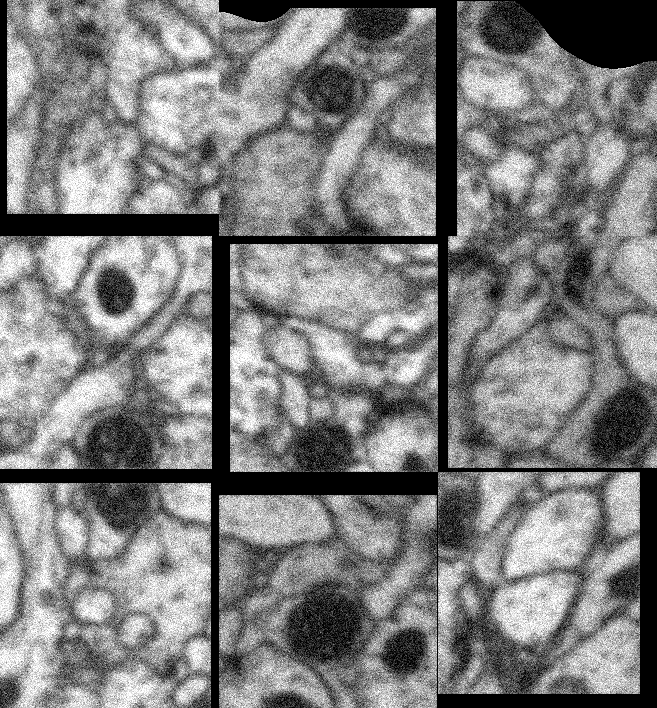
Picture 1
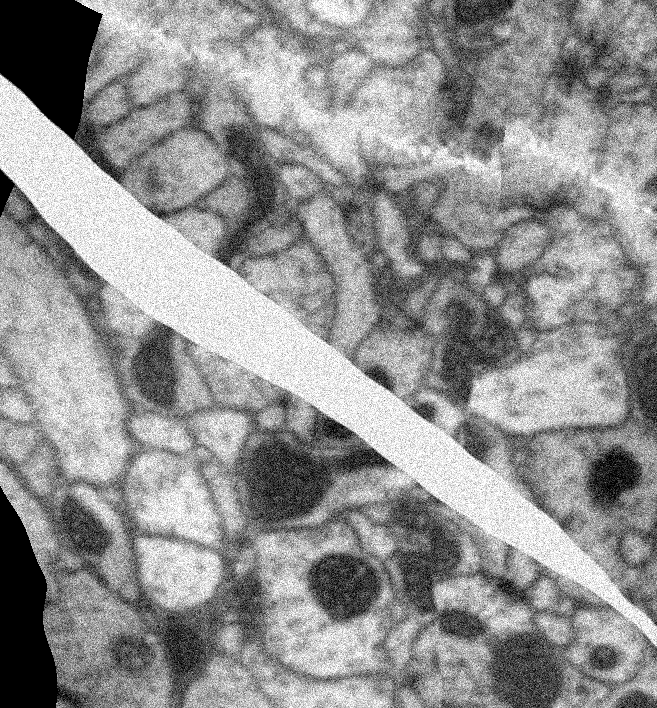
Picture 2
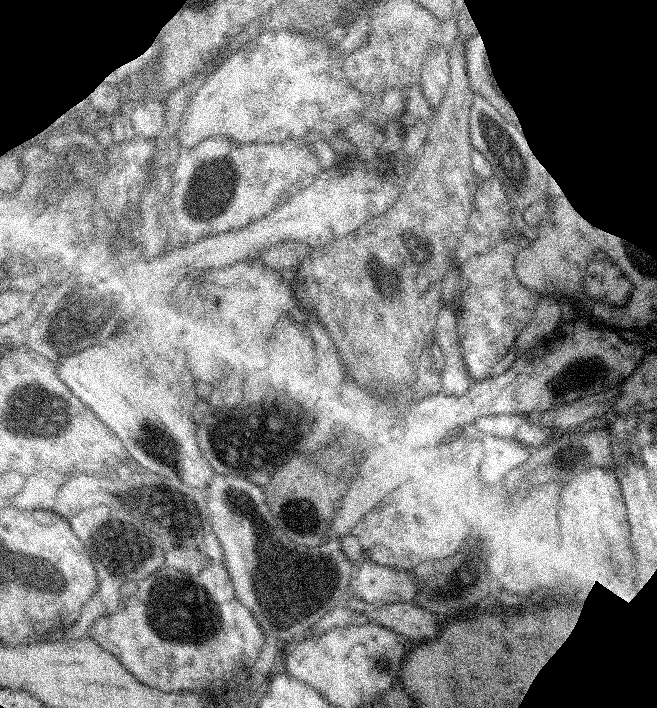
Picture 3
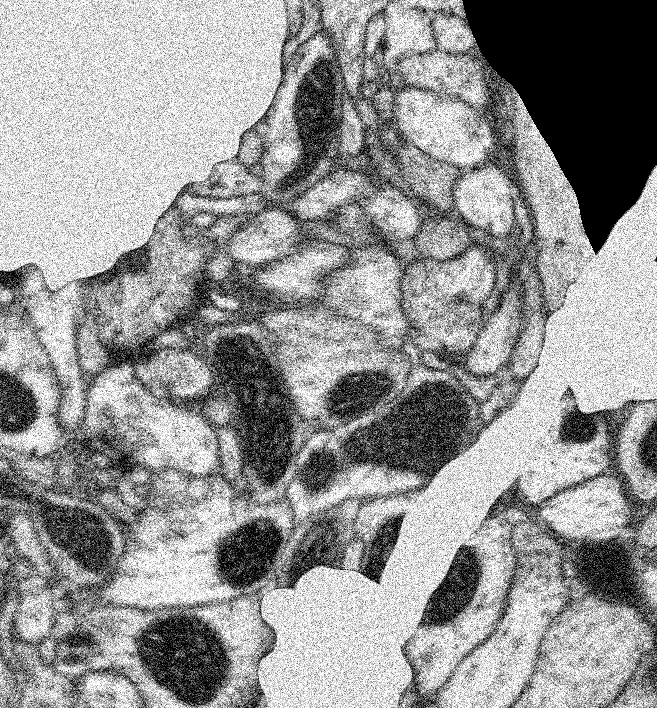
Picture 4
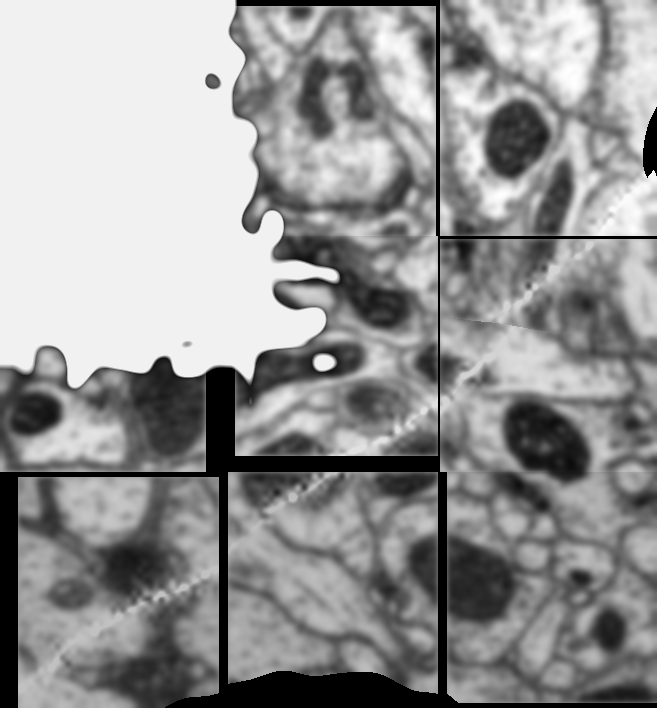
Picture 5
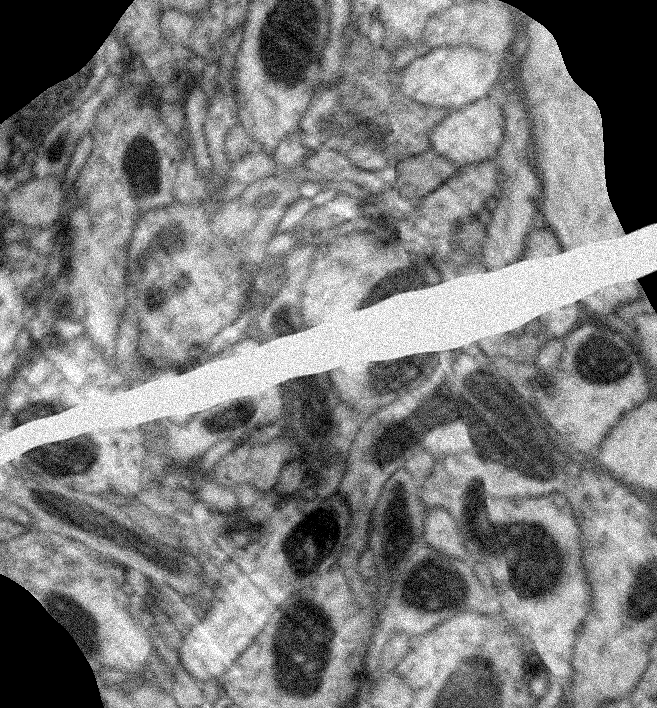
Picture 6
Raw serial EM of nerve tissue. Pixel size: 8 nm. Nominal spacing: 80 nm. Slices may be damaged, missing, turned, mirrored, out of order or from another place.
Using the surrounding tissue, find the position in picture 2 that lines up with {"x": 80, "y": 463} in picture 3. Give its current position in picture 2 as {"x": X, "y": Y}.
{"x": 546, "y": 488}

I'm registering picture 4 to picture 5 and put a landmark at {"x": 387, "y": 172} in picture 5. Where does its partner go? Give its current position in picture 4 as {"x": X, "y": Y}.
{"x": 117, "y": 336}

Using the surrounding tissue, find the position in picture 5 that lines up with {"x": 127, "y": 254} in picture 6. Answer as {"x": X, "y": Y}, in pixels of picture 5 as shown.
{"x": 357, "y": 55}

